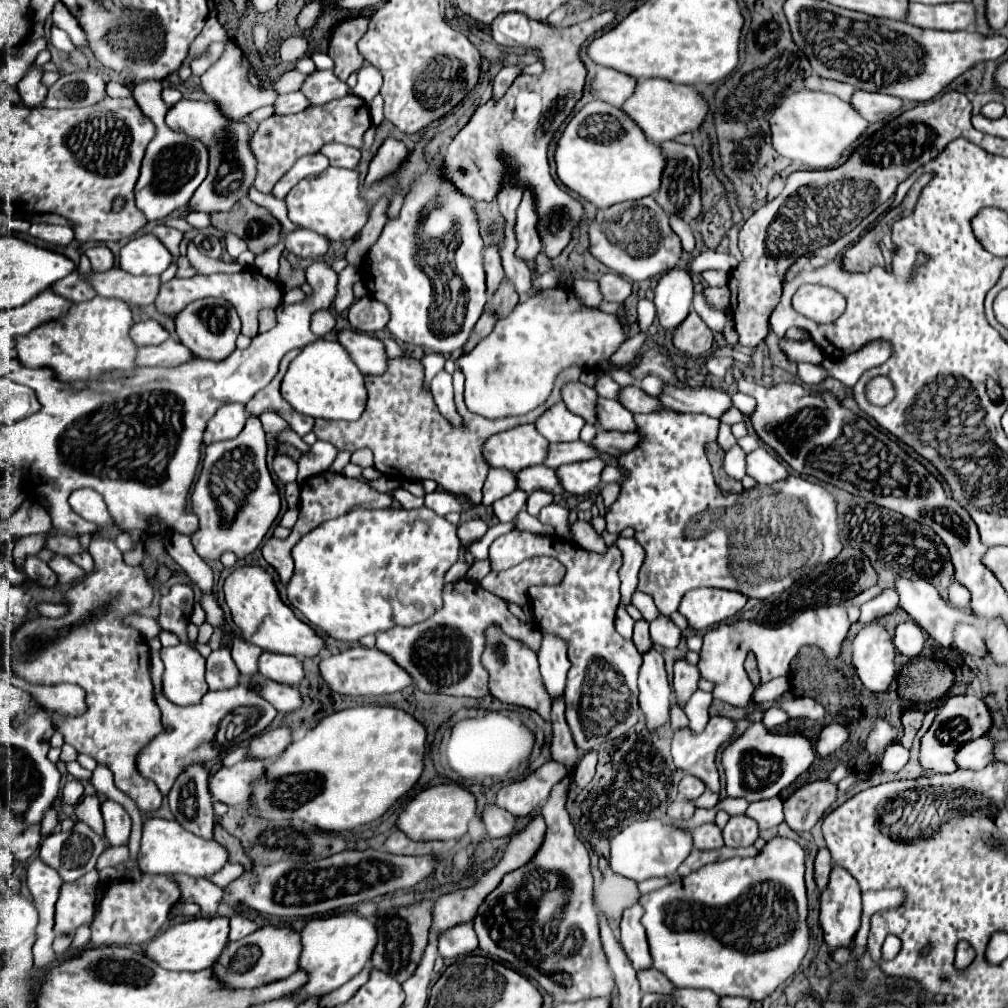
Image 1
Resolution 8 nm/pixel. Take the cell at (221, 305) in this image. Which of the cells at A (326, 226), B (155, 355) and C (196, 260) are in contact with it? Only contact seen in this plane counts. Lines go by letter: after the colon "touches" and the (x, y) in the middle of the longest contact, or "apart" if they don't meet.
A: apart
B: touches (187, 347)
C: apart

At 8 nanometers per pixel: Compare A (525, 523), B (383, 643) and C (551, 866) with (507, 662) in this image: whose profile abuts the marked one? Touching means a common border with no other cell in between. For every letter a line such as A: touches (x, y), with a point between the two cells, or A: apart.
A: apart
B: touches (485, 649)
C: touches (550, 712)

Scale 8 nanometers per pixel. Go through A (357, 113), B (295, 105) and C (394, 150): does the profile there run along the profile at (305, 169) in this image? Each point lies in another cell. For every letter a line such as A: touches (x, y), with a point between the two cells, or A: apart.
A: touches (292, 166)
B: apart
C: apart

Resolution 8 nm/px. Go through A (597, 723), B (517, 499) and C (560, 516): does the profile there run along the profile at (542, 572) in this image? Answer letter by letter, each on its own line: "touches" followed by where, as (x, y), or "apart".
A: touches (538, 584)
B: apart
C: apart

